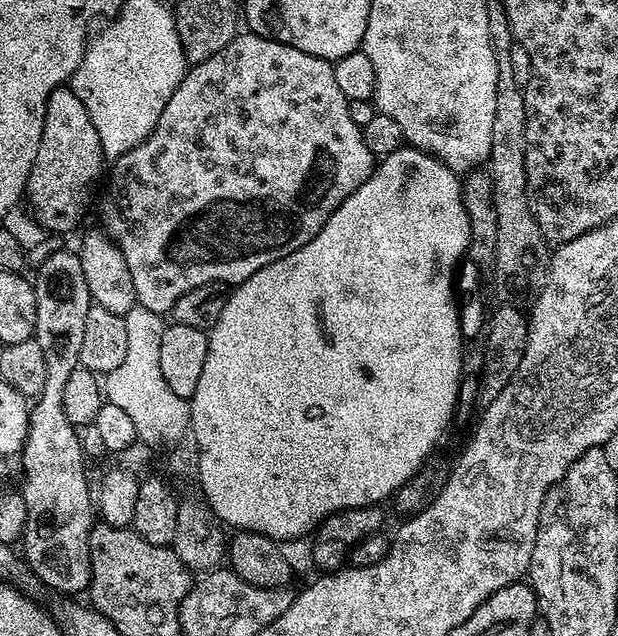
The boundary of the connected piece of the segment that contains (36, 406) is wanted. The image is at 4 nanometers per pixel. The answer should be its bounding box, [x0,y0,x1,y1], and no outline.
[19,252,95,594]

